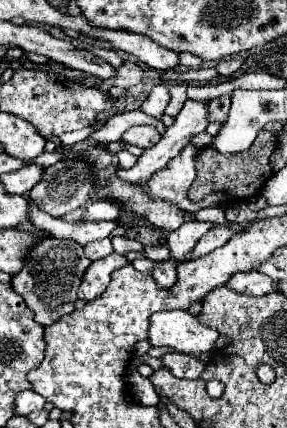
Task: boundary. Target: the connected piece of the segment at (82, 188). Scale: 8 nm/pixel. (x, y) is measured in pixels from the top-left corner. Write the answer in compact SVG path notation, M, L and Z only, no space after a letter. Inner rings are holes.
M61 160L45 170L43 180L31 190L29 196L43 212L63 218L87 202L91 188L93 174L87 162Z

